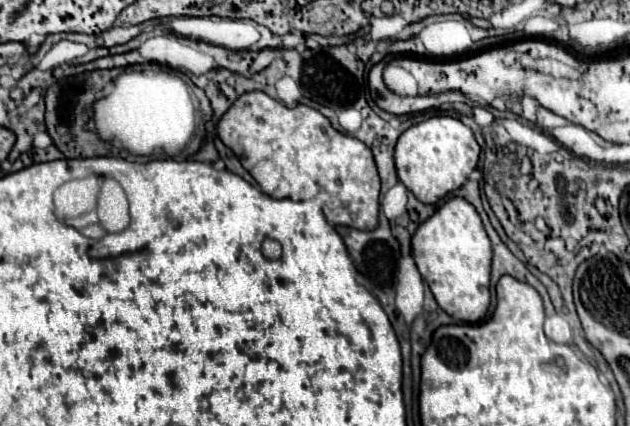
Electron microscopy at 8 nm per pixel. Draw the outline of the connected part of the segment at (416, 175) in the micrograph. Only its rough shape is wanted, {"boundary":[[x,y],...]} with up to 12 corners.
{"boundary":[[432,117],[396,143],[422,203],[460,189],[480,159],[470,127]]}

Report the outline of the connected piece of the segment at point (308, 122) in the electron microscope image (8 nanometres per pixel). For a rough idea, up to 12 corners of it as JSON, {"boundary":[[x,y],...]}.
{"boundary":[[240,95],[224,145],[274,199],[378,225],[374,155],[308,105]]}

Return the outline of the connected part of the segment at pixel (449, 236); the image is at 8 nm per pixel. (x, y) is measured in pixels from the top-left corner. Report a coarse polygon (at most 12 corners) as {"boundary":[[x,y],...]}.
{"boundary":[[446,201],[412,237],[438,305],[478,323],[492,243],[472,203]]}

